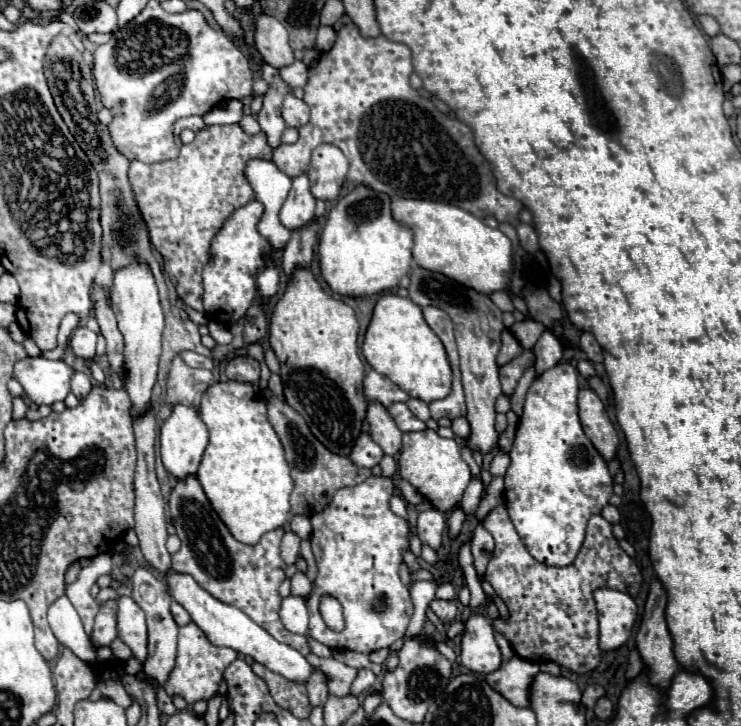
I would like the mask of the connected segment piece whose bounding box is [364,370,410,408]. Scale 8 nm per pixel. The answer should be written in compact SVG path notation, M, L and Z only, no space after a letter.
M370 370L364 376L364 396L368 402L380 402L386 408L394 402L406 402L410 398L390 378L386 378L374 370Z

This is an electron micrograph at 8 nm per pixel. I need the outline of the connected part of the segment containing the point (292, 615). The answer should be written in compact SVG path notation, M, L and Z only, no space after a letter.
M288 596L282 600L280 620L286 630L294 634L308 634L308 610L306 602L300 596Z

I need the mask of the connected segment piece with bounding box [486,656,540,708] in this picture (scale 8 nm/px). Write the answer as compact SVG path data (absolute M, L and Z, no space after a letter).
M514 656L512 660L504 662L496 672L488 674L486 682L514 706L528 708L532 680L538 676L538 672L540 666L536 662Z

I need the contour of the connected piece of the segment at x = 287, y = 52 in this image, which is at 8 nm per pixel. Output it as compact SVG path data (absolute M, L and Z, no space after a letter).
M254 16L254 46L262 60L274 68L284 68L294 62L294 54L288 44L288 32L274 16Z

